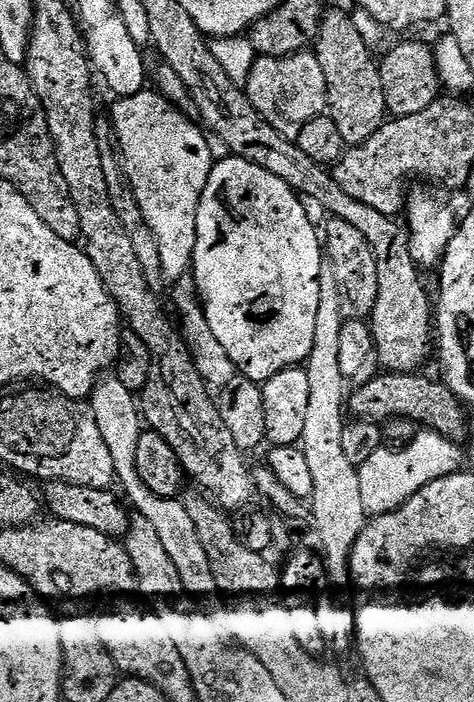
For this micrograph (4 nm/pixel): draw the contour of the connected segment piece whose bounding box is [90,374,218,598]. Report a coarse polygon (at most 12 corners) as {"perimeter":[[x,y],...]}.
{"perimeter":[[116,375],[90,407],[127,503],[158,530],[182,586],[217,595],[210,558],[179,499],[138,476],[142,408]]}

